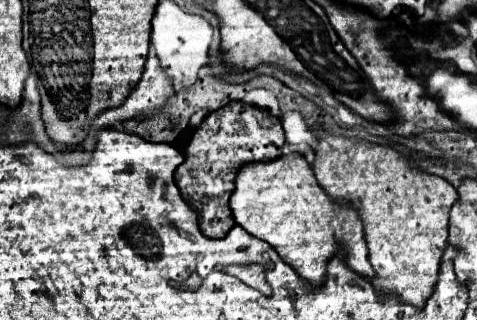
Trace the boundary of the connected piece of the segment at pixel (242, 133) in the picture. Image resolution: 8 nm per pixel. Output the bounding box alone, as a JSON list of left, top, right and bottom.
[174,102,284,238]

